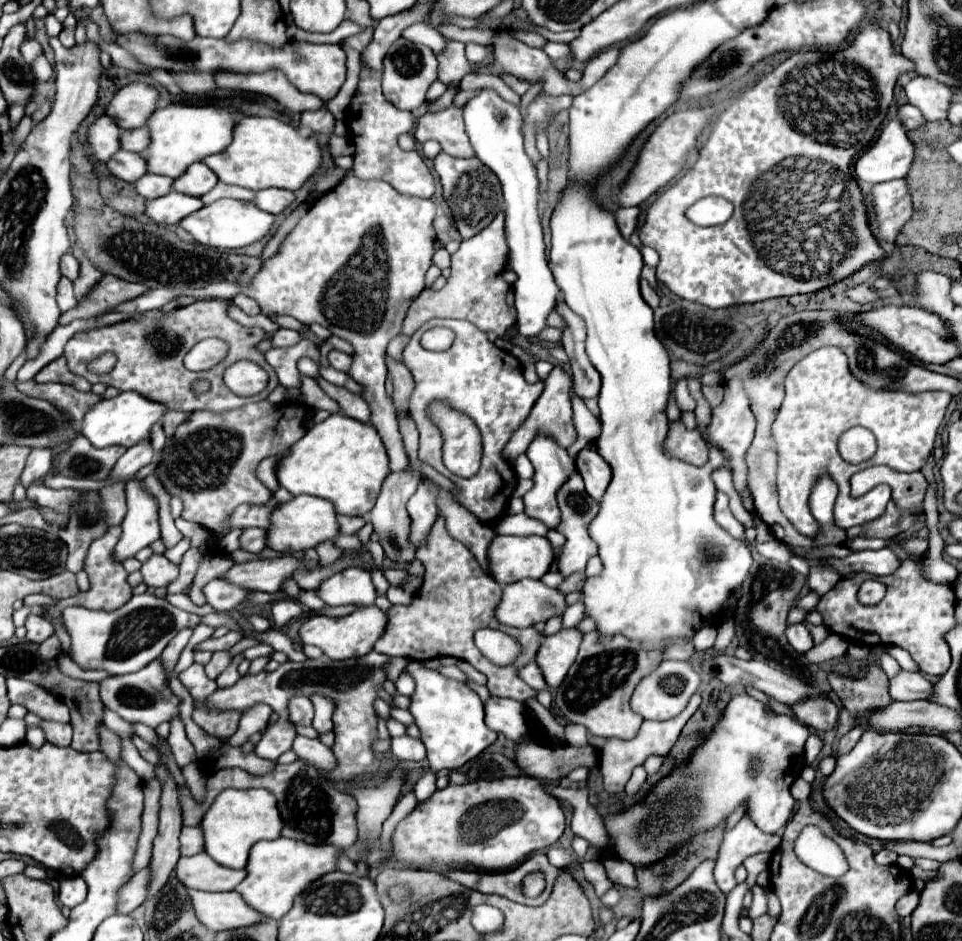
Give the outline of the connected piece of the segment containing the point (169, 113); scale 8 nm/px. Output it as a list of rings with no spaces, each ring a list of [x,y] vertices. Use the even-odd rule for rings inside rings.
[[[173,103],[159,107],[151,113],[147,129],[151,133],[151,145],[141,153],[147,163],[147,171],[155,175],[167,175],[175,179],[191,163],[201,161],[207,155],[223,151],[231,143],[231,133],[237,121],[237,111],[217,105],[183,105]]]

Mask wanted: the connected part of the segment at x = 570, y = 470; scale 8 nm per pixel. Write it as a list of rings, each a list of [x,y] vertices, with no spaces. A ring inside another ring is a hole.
[[[535,437],[535,441],[529,445],[527,449],[527,457],[529,461],[533,463],[535,467],[535,475],[533,475],[533,489],[525,493],[523,497],[523,503],[525,503],[525,515],[527,517],[533,517],[541,523],[545,523],[549,529],[555,529],[559,523],[561,523],[561,511],[557,507],[557,491],[559,487],[563,487],[565,479],[569,479],[573,473],[575,473],[575,463],[573,459],[569,457],[567,449],[559,447],[553,439],[549,437]]]

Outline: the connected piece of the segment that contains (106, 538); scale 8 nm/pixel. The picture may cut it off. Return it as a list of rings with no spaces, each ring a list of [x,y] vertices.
[[[111,527],[111,529],[107,529],[107,533],[103,537],[95,539],[91,543],[87,557],[85,557],[85,565],[83,565],[85,573],[89,575],[91,589],[87,593],[79,593],[77,597],[71,597],[71,599],[65,599],[61,603],[53,603],[53,605],[43,607],[51,619],[63,623],[61,611],[63,611],[63,607],[69,607],[69,605],[77,605],[77,607],[85,607],[85,609],[97,609],[97,611],[113,611],[113,609],[119,609],[121,605],[125,605],[127,599],[131,599],[133,593],[131,593],[131,587],[127,585],[127,573],[123,573],[123,565],[119,565],[111,559],[111,551],[113,551],[115,543],[119,541],[119,537],[121,537],[121,527]]]

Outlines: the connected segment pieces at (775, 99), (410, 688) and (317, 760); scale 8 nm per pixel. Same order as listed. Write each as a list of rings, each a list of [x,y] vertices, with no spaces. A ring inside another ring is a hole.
[[[873,23],[857,33],[851,47],[833,55],[795,53],[751,89],[731,99],[717,115],[697,163],[661,193],[645,213],[639,239],[659,253],[657,281],[665,283],[669,291],[681,299],[721,309],[771,297],[813,293],[849,277],[865,263],[883,259],[885,251],[869,233],[863,197],[857,181],[849,173],[849,165],[857,149],[865,149],[871,143],[891,105],[895,81],[907,71],[913,71],[913,63],[895,53],[887,29]],[[709,195],[725,197],[733,203],[735,211],[723,225],[699,227],[685,217],[685,211]]]
[[[401,673],[395,687],[401,695],[413,695],[413,691],[415,691],[415,683],[413,683],[413,679],[407,679],[407,673]]]
[[[297,735],[295,743],[293,743],[293,751],[307,763],[315,765],[317,769],[323,769],[325,773],[331,773],[337,765],[333,751],[327,745],[323,745],[319,739],[305,739],[305,737]]]

